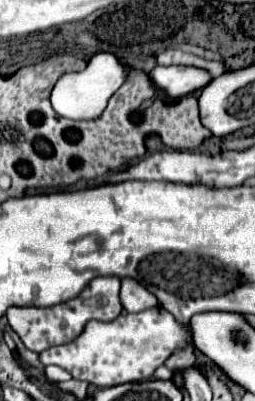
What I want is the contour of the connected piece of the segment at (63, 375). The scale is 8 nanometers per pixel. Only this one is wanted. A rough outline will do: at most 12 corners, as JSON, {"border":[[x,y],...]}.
{"border":[[46,367],[48,381],[60,383],[72,379],[70,373],[60,367]]}

